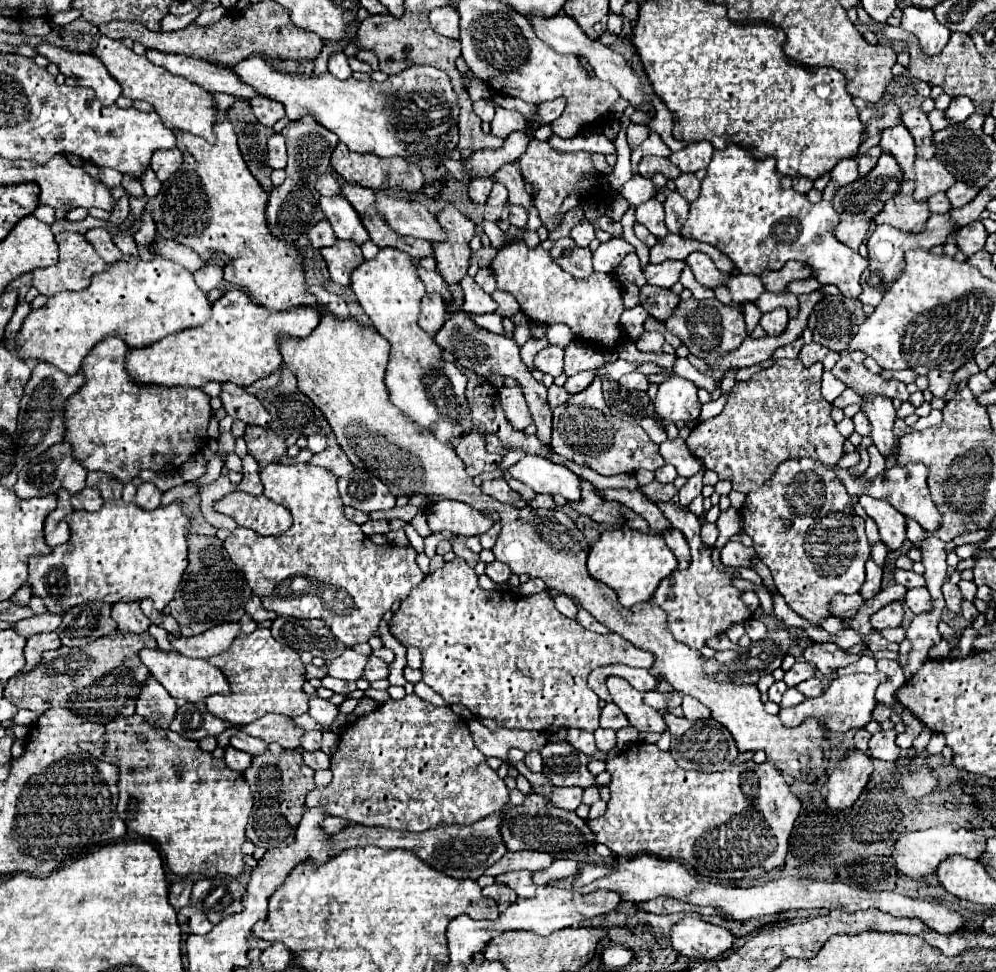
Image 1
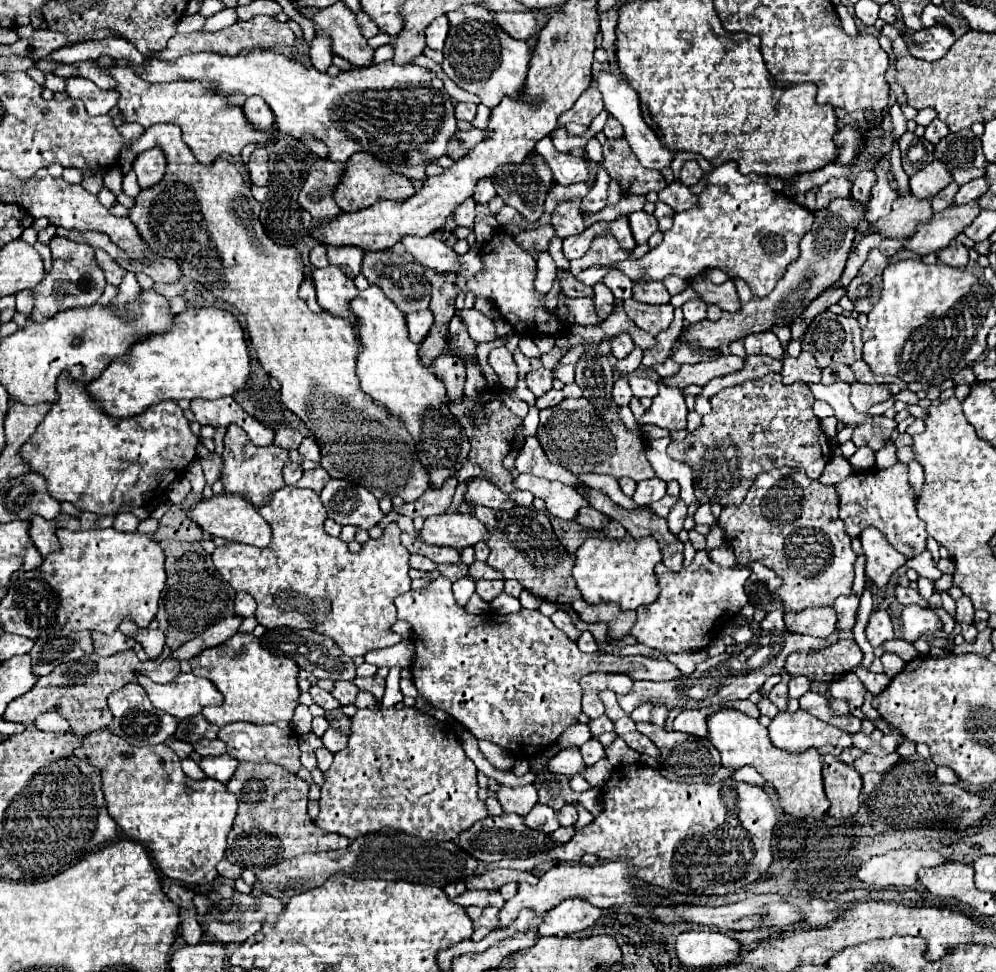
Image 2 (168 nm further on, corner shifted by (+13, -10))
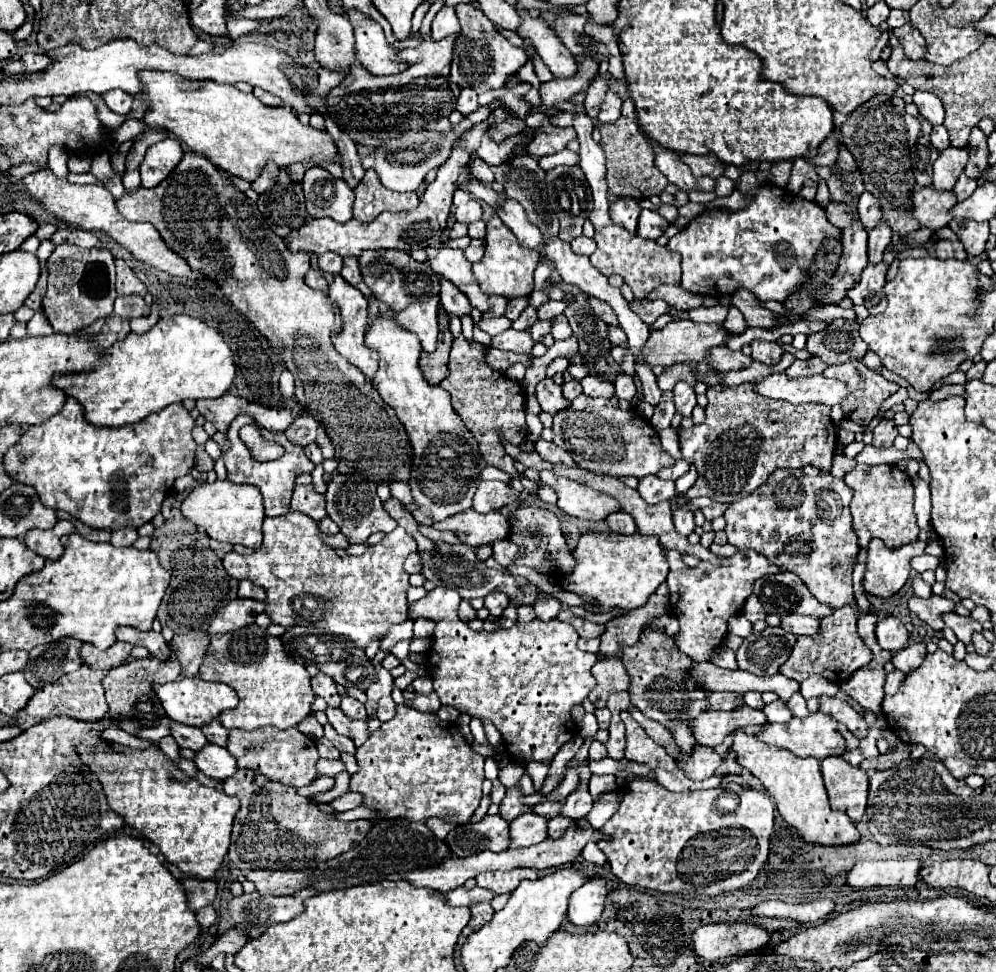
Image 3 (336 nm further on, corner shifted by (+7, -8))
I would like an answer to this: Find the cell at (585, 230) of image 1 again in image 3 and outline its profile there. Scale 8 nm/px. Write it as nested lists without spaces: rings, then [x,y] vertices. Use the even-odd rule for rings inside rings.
[[[584,235],[576,237],[570,245],[572,245],[572,251],[578,253],[578,255],[590,255],[590,253],[594,253],[594,249],[596,249],[594,241],[592,241],[590,237],[584,237]]]

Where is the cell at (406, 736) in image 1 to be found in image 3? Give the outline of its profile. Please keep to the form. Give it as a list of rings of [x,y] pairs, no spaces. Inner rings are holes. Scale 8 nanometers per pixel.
[[[398,705],[396,715],[356,749],[356,759],[358,773],[350,777],[348,791],[360,793],[362,805],[376,811],[378,819],[402,817],[418,823],[440,819],[464,825],[480,805],[484,757],[466,743],[456,723],[442,721],[434,713]]]

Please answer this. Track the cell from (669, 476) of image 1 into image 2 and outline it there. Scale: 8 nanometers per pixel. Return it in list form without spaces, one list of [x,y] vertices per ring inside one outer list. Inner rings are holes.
[[[648,479],[648,481],[640,481],[636,487],[636,493],[632,495],[636,505],[650,505],[658,499],[662,499],[666,495],[666,483],[662,479]]]

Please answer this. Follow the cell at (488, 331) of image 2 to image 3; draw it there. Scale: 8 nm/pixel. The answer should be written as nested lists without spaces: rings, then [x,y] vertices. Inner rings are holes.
[[[506,329],[500,335],[492,337],[492,347],[502,349],[502,351],[516,351],[516,353],[530,353],[534,347],[532,337],[526,331],[516,331],[516,329]]]

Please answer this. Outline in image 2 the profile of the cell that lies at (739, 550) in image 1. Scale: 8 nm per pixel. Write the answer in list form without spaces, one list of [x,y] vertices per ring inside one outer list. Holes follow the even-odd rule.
[[[750,563],[750,567],[754,569],[750,579],[748,579],[748,601],[762,611],[774,611],[780,609],[784,611],[784,605],[776,593],[776,589],[782,585],[782,579],[770,571],[768,567],[760,565],[760,563]]]

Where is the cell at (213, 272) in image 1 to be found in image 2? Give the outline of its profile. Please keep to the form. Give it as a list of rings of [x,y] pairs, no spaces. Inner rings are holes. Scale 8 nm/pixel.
[[[180,280],[174,284],[155,283],[153,289],[167,298],[173,298],[175,296],[182,295],[185,290],[185,283]]]

